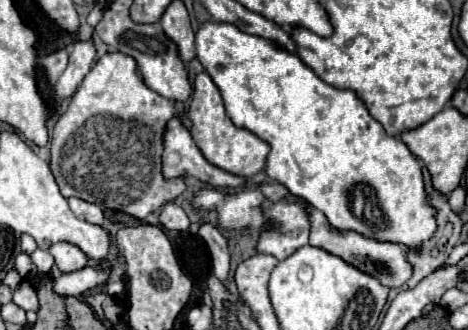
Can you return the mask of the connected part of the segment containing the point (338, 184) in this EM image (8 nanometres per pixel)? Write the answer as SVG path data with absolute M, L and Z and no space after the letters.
M205 21L195 31L195 47L197 59L201 61L203 69L209 73L223 97L229 119L237 127L249 129L259 139L269 143L271 151L267 155L265 171L273 181L279 181L289 189L289 193L303 197L315 209L323 211L335 229L351 229L357 233L365 233L367 221L369 235L369 225L383 225L385 237L377 239L397 241L405 247L415 247L417 243L433 235L433 209L427 205L427 195L423 191L423 173L417 159L403 141L385 133L383 125L369 115L365 103L357 97L355 91L327 85L295 53L285 51L269 39L245 33L233 23Z

